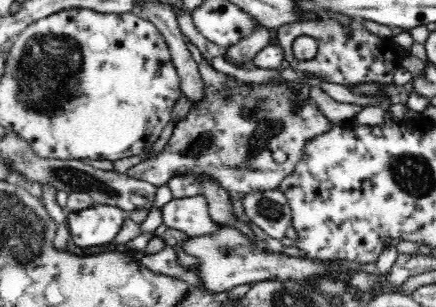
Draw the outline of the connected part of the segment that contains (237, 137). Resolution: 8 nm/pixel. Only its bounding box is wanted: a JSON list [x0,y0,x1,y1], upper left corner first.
[126,60,335,201]

